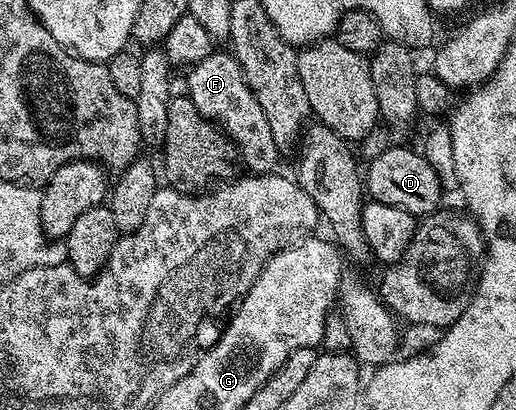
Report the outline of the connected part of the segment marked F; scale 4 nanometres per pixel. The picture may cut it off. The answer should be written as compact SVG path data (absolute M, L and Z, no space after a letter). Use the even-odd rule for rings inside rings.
M213 52L188 71L188 97L217 128L226 135L229 142L238 151L238 158L244 161L245 171L253 175L271 174L282 158L278 144L274 144L274 135L270 133L270 123L266 120L266 112L262 112L262 104L250 92L250 84L246 84L242 68L231 53Z

